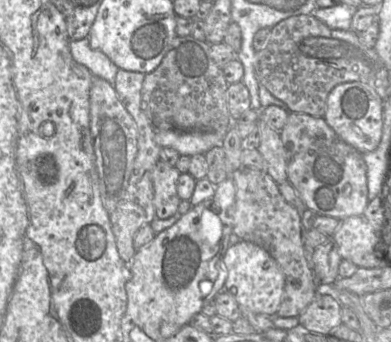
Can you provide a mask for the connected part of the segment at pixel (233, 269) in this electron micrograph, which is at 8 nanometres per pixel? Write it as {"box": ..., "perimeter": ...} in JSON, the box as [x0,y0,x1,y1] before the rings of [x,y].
{"box":[222,240,285,315],"perimeter":[[[241,240],[228,247],[223,261],[227,277],[222,291],[230,293],[239,306],[244,306],[254,313],[277,315],[285,279],[276,260],[262,247]]]}

